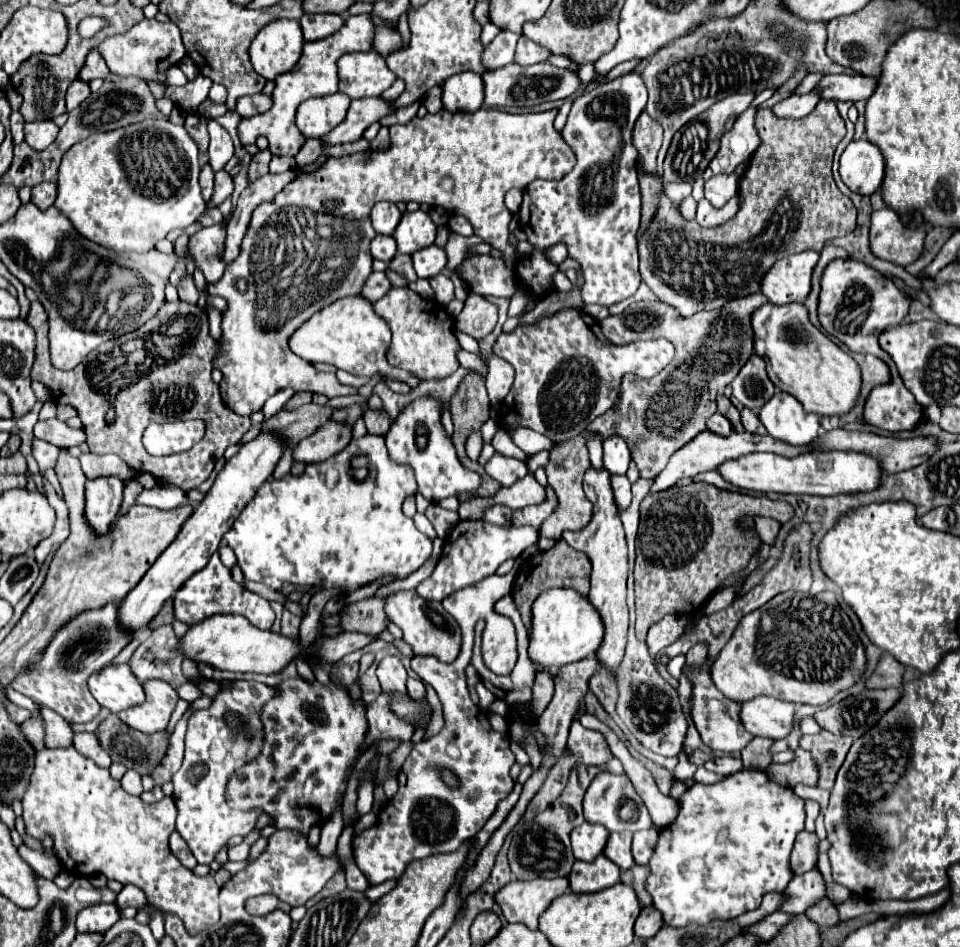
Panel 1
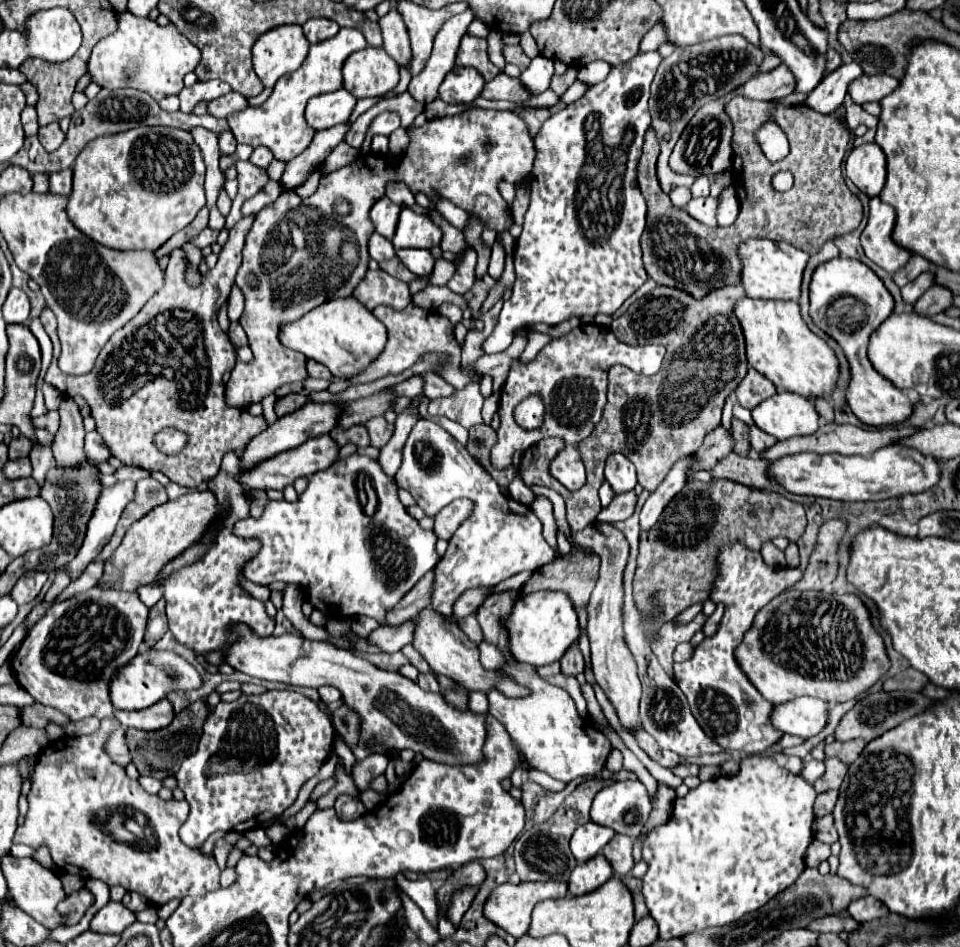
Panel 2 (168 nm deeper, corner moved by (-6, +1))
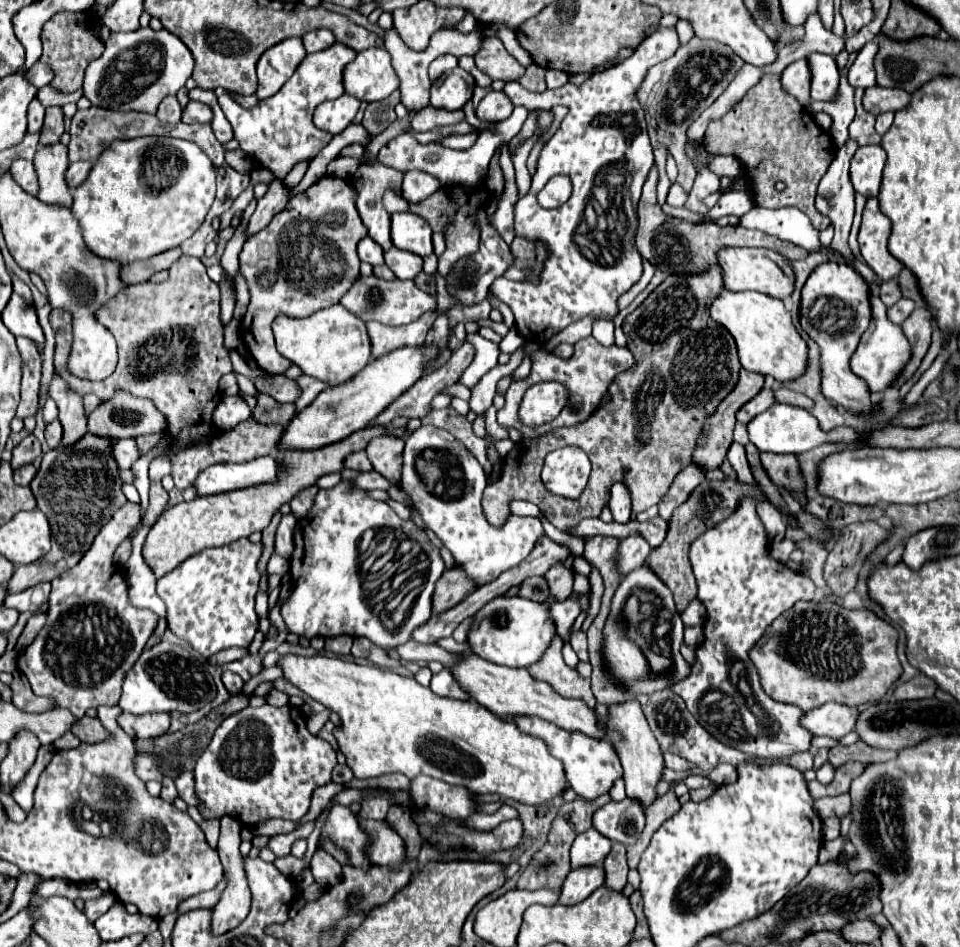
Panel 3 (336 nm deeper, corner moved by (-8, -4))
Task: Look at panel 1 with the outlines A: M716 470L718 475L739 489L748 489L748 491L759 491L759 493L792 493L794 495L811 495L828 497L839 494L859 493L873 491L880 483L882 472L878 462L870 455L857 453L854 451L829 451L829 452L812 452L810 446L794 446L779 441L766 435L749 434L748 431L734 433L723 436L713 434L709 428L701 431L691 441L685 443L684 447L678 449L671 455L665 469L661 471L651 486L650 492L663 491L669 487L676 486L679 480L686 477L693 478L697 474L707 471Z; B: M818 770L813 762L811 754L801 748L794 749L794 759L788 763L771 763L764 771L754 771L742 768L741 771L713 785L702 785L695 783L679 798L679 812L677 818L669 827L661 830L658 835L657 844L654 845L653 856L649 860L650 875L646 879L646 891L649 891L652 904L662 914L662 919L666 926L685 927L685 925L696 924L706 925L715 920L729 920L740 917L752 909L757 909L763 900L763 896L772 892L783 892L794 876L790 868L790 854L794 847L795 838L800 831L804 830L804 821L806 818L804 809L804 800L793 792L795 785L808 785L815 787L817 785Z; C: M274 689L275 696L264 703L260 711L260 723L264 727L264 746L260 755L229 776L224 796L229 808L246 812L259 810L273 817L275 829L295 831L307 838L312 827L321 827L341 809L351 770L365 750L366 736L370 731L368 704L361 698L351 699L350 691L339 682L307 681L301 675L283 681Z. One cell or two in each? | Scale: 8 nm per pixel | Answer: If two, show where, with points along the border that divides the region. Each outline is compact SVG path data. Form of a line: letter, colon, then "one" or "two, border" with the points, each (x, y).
A: two, border (810, 451), (792, 457), (771, 451), (746, 453), (737, 458), (727, 458), (716, 470)
B: two, border (763, 772), (775, 782), (791, 788)
C: one

